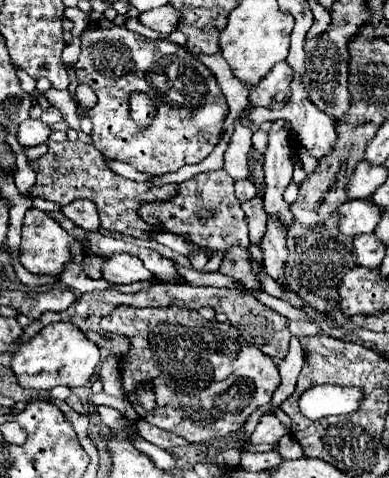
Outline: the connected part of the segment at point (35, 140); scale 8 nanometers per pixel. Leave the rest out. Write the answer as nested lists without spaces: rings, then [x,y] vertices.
[[[25,119],[19,125],[19,133],[17,133],[17,141],[25,147],[29,145],[39,145],[43,141],[47,141],[51,135],[51,127],[47,123],[43,123],[41,119]]]

